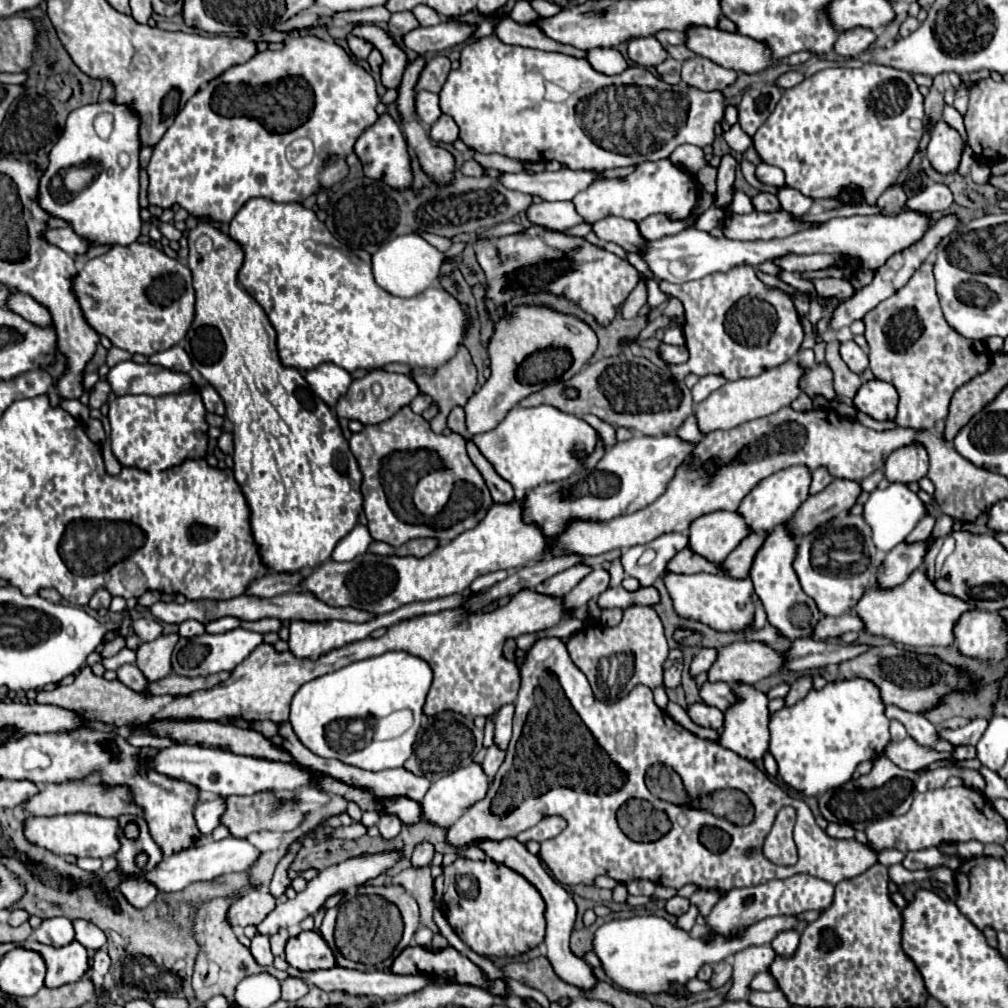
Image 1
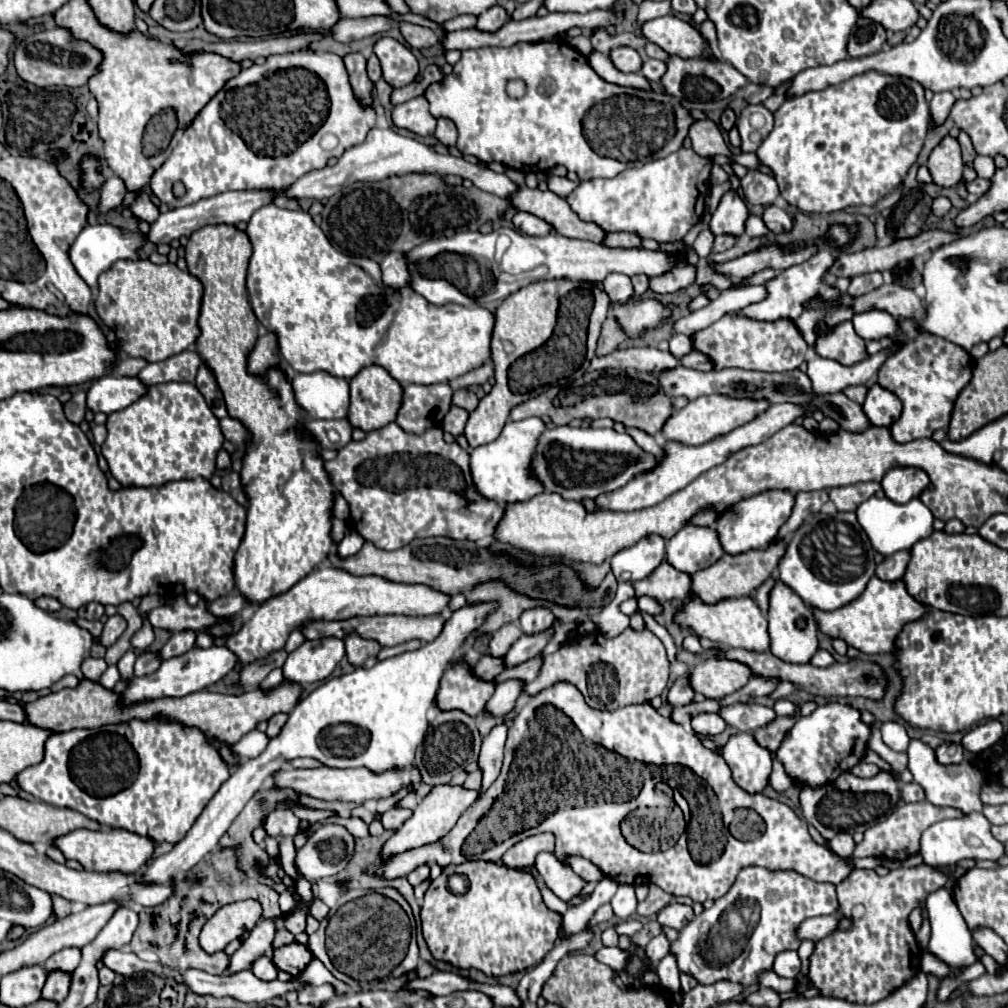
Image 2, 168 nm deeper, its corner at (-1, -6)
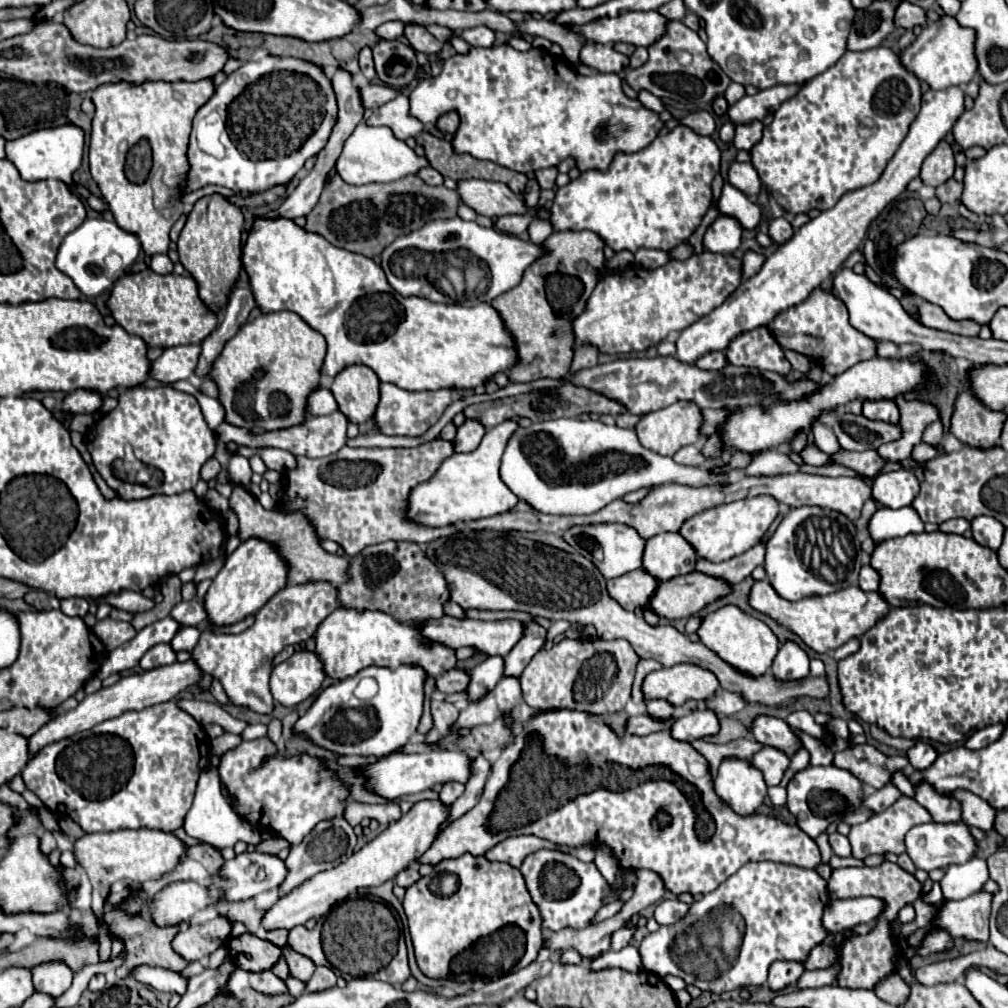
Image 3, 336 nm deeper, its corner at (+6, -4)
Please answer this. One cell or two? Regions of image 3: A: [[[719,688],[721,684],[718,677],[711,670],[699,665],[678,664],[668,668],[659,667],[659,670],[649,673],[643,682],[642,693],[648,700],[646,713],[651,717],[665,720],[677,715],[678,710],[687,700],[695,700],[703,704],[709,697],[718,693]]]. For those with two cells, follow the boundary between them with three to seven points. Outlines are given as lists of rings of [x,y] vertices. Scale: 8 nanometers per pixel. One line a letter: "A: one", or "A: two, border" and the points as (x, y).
A: two, border (648, 700), (660, 697), (668, 700), (678, 709)

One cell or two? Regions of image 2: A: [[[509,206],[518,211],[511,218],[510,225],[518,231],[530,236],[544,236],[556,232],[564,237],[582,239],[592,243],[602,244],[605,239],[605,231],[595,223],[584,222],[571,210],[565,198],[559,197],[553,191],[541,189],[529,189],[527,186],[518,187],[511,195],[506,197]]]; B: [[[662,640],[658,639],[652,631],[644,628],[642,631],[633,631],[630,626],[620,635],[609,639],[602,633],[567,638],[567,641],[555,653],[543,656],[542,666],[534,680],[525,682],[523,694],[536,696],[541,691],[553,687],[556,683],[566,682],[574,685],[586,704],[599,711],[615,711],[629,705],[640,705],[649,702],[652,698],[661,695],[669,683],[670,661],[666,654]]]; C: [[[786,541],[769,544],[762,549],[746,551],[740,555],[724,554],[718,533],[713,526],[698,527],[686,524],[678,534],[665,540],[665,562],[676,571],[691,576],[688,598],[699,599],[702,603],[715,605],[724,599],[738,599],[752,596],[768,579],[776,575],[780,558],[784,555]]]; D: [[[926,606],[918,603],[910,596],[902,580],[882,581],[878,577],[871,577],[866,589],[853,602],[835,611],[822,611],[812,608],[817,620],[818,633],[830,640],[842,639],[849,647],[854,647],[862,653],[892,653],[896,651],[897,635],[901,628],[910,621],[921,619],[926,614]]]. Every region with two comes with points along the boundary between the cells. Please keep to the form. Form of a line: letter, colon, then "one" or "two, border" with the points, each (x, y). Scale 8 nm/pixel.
A: two, border (518, 211), (522, 210), (538, 216), (545, 220), (553, 231)
B: one
C: two, border (723, 553), (716, 562), (706, 568), (697, 570), (691, 576)
D: one

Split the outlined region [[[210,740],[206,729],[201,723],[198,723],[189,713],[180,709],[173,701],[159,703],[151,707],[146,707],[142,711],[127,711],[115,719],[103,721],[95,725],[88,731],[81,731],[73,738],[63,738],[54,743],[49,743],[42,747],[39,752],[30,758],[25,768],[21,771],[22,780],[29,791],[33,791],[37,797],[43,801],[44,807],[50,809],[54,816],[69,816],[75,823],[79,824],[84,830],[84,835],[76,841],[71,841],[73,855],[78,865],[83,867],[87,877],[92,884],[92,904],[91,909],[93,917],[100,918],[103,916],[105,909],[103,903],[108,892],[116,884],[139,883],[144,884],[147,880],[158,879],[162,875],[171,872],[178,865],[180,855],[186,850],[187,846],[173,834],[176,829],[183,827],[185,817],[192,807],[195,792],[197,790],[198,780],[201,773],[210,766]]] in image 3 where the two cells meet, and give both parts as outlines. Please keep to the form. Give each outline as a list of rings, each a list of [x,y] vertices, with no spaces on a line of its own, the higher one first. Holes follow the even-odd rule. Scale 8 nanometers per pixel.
[[[167,701],[167,703],[159,703],[158,705],[146,707],[142,711],[127,711],[119,715],[119,717],[115,717],[115,719],[103,721],[103,723],[95,725],[95,727],[88,729],[88,731],[81,731],[73,735],[73,738],[66,737],[59,741],[54,741],[54,743],[49,743],[49,745],[42,747],[34,757],[30,758],[30,761],[27,762],[27,765],[25,765],[20,774],[25,787],[29,791],[33,791],[43,801],[44,807],[50,809],[54,816],[69,816],[86,833],[147,828],[173,834],[176,829],[183,827],[185,817],[194,801],[199,776],[210,766],[210,740],[211,738],[209,738],[206,729],[204,729],[201,723],[198,723],[189,713],[183,711],[183,709],[180,709],[175,702]]]
[[[119,829],[119,831],[84,833],[83,837],[71,841],[73,855],[83,867],[92,884],[93,917],[103,916],[103,903],[108,892],[116,884],[139,883],[158,879],[178,865],[180,855],[187,846],[172,833],[156,829]]]

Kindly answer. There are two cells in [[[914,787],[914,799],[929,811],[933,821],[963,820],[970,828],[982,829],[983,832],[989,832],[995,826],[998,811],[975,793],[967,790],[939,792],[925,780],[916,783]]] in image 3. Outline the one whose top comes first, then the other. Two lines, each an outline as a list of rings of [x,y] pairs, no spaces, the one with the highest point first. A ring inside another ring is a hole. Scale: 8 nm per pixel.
[[[922,780],[915,784],[915,796],[923,805],[933,821],[957,822],[962,820],[962,802],[953,793],[943,793],[935,789],[928,781]]]
[[[956,790],[953,794],[962,802],[962,820],[970,828],[982,829],[983,832],[994,828],[998,811],[987,801],[967,790]]]

